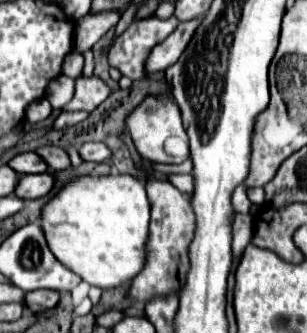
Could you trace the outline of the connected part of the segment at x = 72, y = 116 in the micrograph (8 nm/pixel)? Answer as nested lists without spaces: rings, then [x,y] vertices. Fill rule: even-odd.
[[[62,111],[60,117],[54,121],[54,129],[66,129],[70,125],[84,121],[86,117],[88,117],[88,113],[84,113],[84,111]]]

